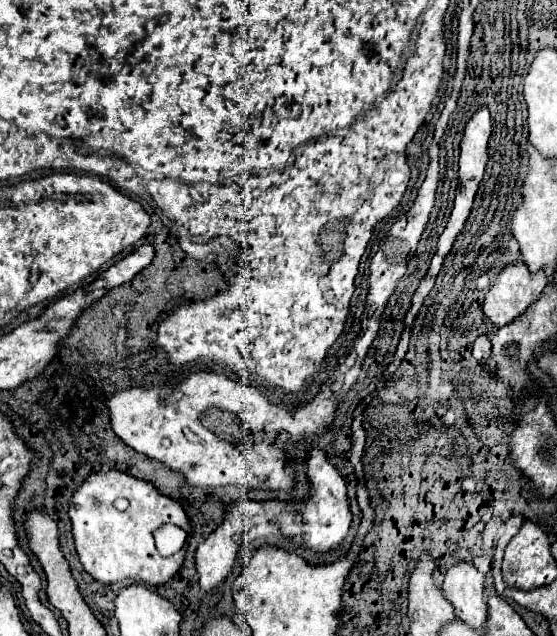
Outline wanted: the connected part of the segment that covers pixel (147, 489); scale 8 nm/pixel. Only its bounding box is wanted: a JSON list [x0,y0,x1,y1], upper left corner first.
[69,470,191,584]

